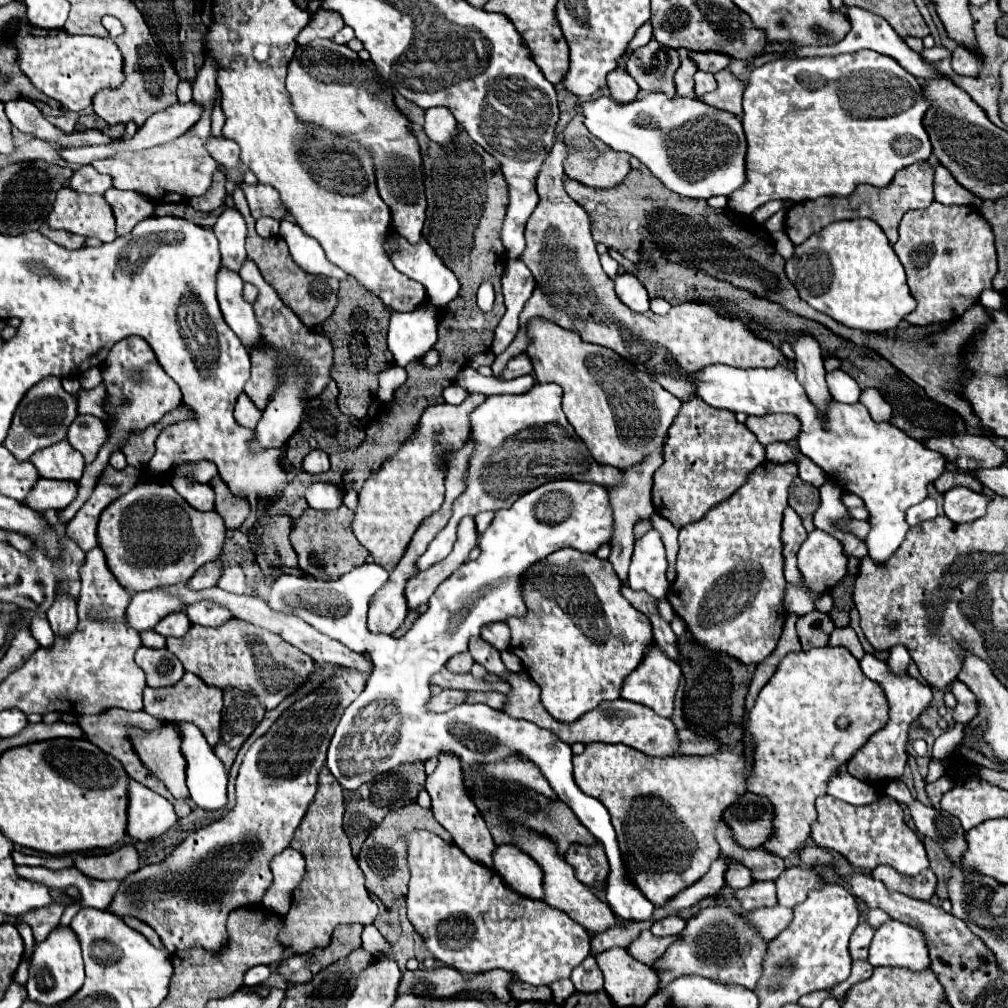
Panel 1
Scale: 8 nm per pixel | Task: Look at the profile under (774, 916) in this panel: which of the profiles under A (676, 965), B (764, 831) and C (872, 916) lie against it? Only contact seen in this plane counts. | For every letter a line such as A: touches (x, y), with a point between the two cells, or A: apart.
A: touches (755, 928)
B: apart
C: apart

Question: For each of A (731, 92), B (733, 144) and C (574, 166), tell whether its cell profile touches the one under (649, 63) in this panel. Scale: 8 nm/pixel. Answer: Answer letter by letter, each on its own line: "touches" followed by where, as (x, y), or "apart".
A: apart
B: touches (663, 93)
C: apart

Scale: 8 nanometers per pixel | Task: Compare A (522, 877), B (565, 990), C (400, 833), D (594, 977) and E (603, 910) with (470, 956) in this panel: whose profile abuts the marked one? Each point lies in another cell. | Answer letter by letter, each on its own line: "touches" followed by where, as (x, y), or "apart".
A: touches (512, 889)
B: touches (558, 979)
C: touches (407, 851)
D: touches (577, 966)
E: touches (568, 916)

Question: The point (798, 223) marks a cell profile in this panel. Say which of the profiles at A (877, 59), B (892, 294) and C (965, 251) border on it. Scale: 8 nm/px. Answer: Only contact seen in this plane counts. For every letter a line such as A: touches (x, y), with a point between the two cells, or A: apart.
A: touches (860, 184)
B: touches (848, 219)
C: touches (904, 215)

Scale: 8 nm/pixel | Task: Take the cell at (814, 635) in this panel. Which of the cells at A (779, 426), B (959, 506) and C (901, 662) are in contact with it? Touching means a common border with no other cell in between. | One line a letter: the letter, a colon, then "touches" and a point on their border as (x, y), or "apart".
A: apart
B: apart
C: apart

